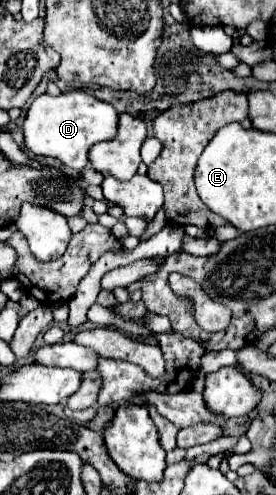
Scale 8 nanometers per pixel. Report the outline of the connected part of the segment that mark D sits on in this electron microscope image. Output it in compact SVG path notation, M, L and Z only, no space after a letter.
M67 91L57 97L51 95L41 95L35 97L27 117L23 121L23 151L29 157L51 157L61 161L65 167L71 169L83 169L87 167L87 151L91 145L99 141L107 141L115 137L117 131L117 121L119 113L109 105L85 91Z

